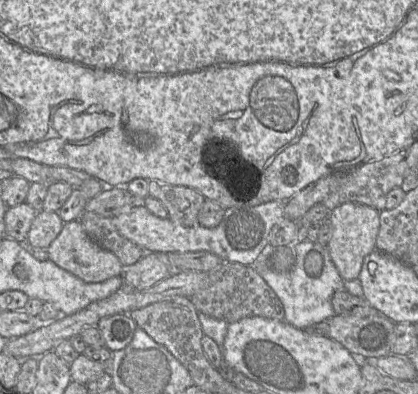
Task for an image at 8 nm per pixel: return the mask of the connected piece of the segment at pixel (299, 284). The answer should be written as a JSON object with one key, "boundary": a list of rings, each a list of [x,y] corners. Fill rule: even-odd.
{"boundary":[[[308,240],[296,241],[292,245],[294,250],[294,265],[290,270],[284,272],[275,271],[270,268],[268,261],[270,247],[267,246],[251,266],[262,276],[281,300],[284,308],[284,321],[299,329],[306,329],[333,317],[335,311],[332,306],[332,297],[336,291],[343,289],[345,280],[334,265],[327,246],[322,246],[317,242]],[[312,250],[318,251],[323,257],[322,273],[316,278],[310,277],[304,268],[304,259],[307,253]]]}

